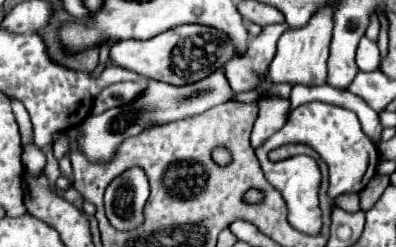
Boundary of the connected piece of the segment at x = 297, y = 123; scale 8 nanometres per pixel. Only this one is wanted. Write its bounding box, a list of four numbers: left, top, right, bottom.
[255,101,379,199]

